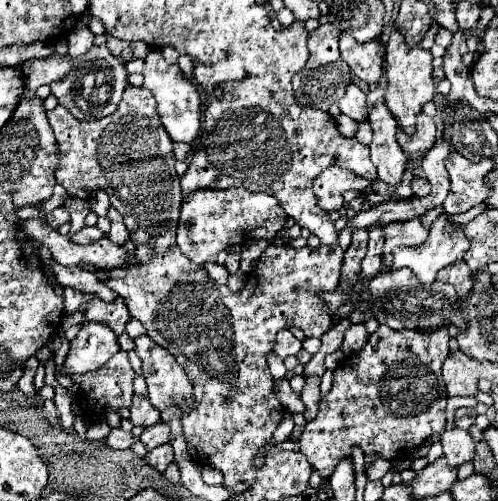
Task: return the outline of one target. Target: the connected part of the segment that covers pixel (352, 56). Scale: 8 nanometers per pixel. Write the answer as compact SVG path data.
M343 33L339 37L339 47L341 47L341 57L345 59L345 63L349 65L351 73L357 79L369 85L379 81L381 67L383 67L383 61L379 55L383 51L381 41L373 39L369 43L357 43L351 35Z

